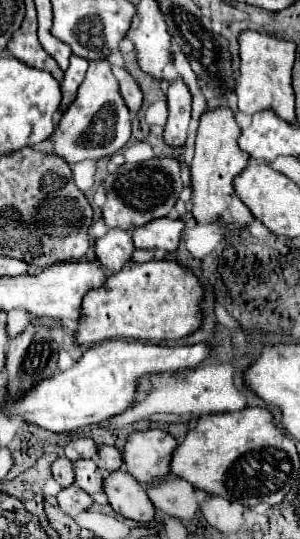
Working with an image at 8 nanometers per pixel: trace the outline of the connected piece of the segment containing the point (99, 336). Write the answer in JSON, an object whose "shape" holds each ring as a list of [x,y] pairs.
{"shape":[[[151,260],[145,264],[129,262],[121,272],[111,274],[103,288],[89,290],[83,298],[83,318],[81,326],[75,334],[79,344],[95,344],[109,338],[133,338],[133,340],[179,340],[189,336],[203,324],[201,302],[205,296],[205,288],[193,270],[175,260]]]}

